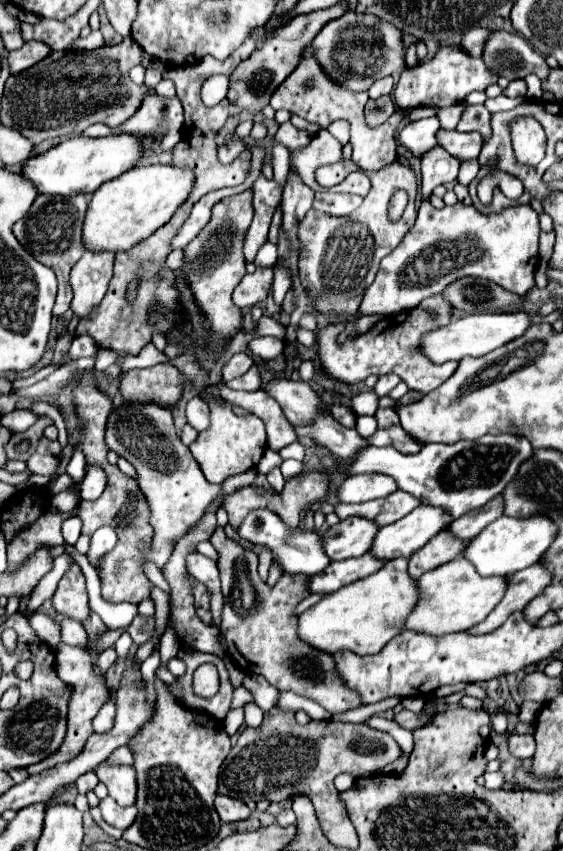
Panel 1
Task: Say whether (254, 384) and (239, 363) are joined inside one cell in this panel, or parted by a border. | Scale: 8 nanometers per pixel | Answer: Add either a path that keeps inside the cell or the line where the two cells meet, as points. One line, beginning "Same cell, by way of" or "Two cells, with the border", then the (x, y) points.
Two cells, with the border (226, 383), (230, 380), (235, 380), (236, 378), (243, 376), (246, 372), (248, 372), (248, 370), (250, 370), (250, 368), (254, 364)

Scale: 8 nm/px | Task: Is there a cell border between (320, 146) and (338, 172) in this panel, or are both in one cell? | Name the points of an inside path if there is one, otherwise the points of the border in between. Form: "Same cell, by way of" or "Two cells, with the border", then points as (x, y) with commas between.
Two cells, with the border (326, 190), (316, 181), (316, 170), (323, 165), (336, 164), (337, 162), (340, 162), (340, 160), (342, 160), (343, 158)

